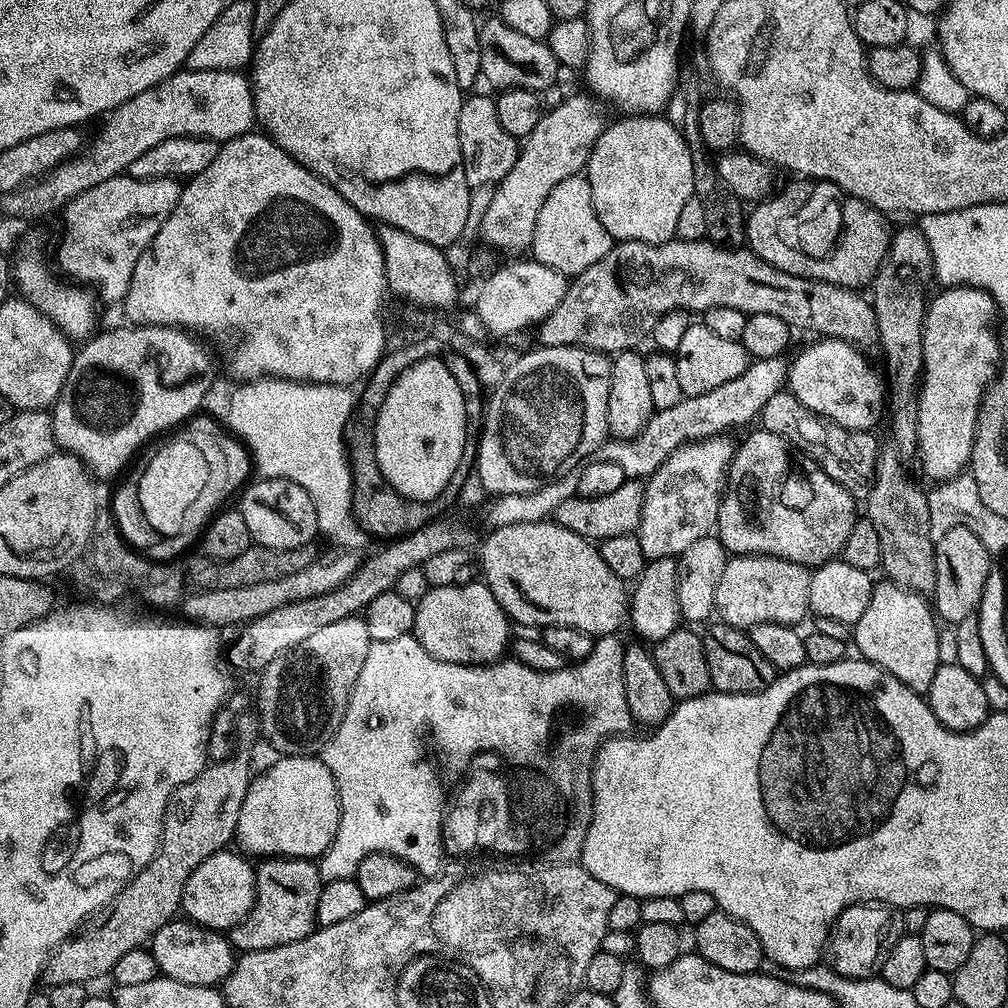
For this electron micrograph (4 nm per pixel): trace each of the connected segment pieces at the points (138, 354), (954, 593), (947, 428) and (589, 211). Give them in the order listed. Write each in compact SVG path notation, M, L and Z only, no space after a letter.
M161 324L127 327L112 328L109 332L97 331L81 343L85 343L81 348L79 345L72 357L66 386L50 409L57 445L83 460L96 478L116 476L121 471L120 476L137 455L135 452L151 436L156 436L175 424L183 425L189 417L199 413L200 403L212 384L212 360L208 357L207 350L192 337L195 335L191 331L167 328Z
M965 528L946 530L946 534L942 534L942 538L935 541L935 545L934 612L945 625L955 626L958 622L962 622L962 618L973 615L977 611L987 575L994 567L994 561L986 546L982 546L982 542L978 542L978 538Z
M944 288L928 301L928 312L924 315L924 333L922 334L922 358L924 370L920 378L920 390L916 405L918 422L916 426L916 452L920 456L920 468L932 479L932 482L953 480L969 467L972 459L972 447L976 441L976 423L984 396L996 379L1001 367L1002 351L998 335L998 307L983 288Z
M581 174L562 178L562 182L550 190L546 202L542 202L542 210L538 210L538 222L534 226L530 256L542 262L542 266L550 266L550 270L558 270L563 276L574 278L582 274L582 270L590 270L598 258L606 258L613 243L606 226L598 222L588 177Z

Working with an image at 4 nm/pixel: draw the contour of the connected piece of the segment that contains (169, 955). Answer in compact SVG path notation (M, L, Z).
M174 918L153 934L150 950L163 975L190 986L220 986L231 975L238 959L229 937L215 928L204 928L187 918Z

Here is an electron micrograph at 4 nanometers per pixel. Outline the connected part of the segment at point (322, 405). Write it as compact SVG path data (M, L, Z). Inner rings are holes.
M256 378L241 384L244 385L234 389L228 400L226 424L246 445L255 471L270 480L289 480L302 486L316 507L319 535L338 535L352 520L352 470L344 450L344 427L354 403L353 389L343 384L310 384L281 378Z

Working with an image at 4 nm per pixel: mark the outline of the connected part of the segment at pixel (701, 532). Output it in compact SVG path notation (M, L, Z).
M713 438L695 443L687 443L673 452L665 462L656 469L645 483L643 512L640 526L636 531L639 546L644 558L679 557L698 538L709 535L715 529L720 500L724 497L724 486L728 478L728 466L732 463L734 444L728 438Z

